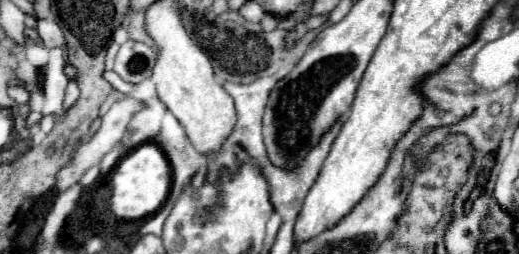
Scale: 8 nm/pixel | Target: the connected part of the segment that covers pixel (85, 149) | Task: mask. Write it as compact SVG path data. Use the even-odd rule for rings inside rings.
M133 98L117 100L117 102L101 116L101 126L99 126L99 130L97 130L87 142L83 142L81 146L77 146L75 152L71 154L71 160L69 160L63 168L59 168L55 188L57 188L59 192L63 192L63 190L67 190L67 188L79 184L81 176L85 174L85 170L89 170L91 166L97 166L97 164L103 160L103 156L105 156L113 146L117 146L117 144L121 142L121 138L123 138L123 134L125 134L125 128L127 128L127 124L129 124L129 120L131 120L131 116L133 116L137 110L141 110L141 108L143 108L143 104L141 104L139 100L133 100Z

